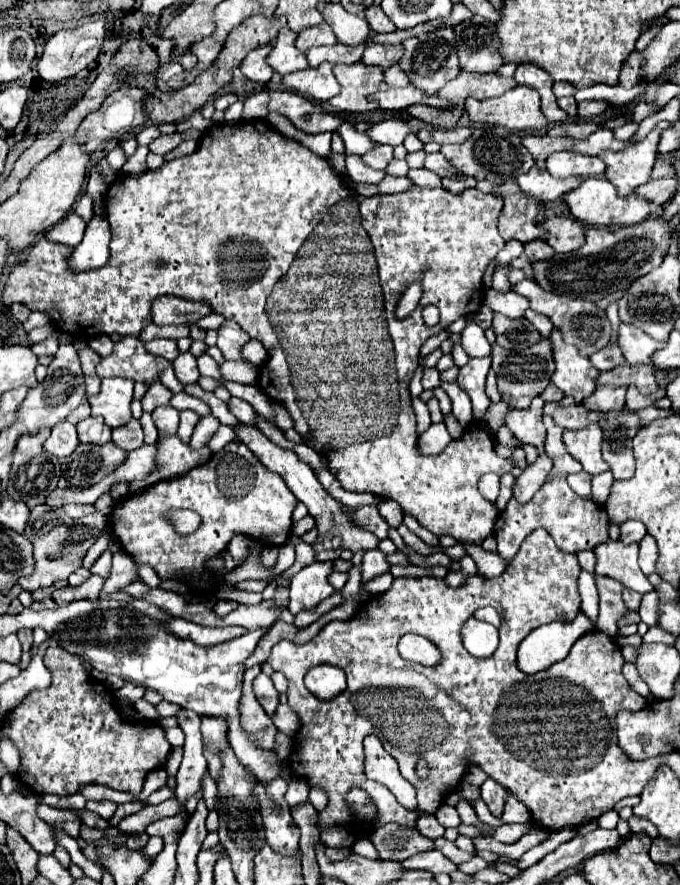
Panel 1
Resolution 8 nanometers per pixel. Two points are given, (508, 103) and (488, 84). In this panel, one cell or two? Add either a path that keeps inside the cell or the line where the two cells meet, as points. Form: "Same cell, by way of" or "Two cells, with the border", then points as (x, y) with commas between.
Two cells, with the border (462, 105), (468, 97), (491, 99), (503, 95), (510, 89), (515, 89), (518, 85)

